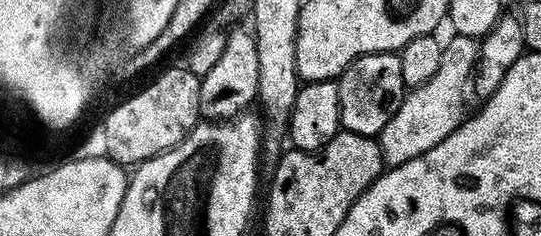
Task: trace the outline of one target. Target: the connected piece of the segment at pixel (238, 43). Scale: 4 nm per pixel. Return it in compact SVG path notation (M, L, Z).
M233 29L226 34L225 48L219 61L215 61L215 65L211 65L211 69L201 76L199 105L202 116L209 121L232 121L258 102L259 60L254 32L237 30L241 29Z

